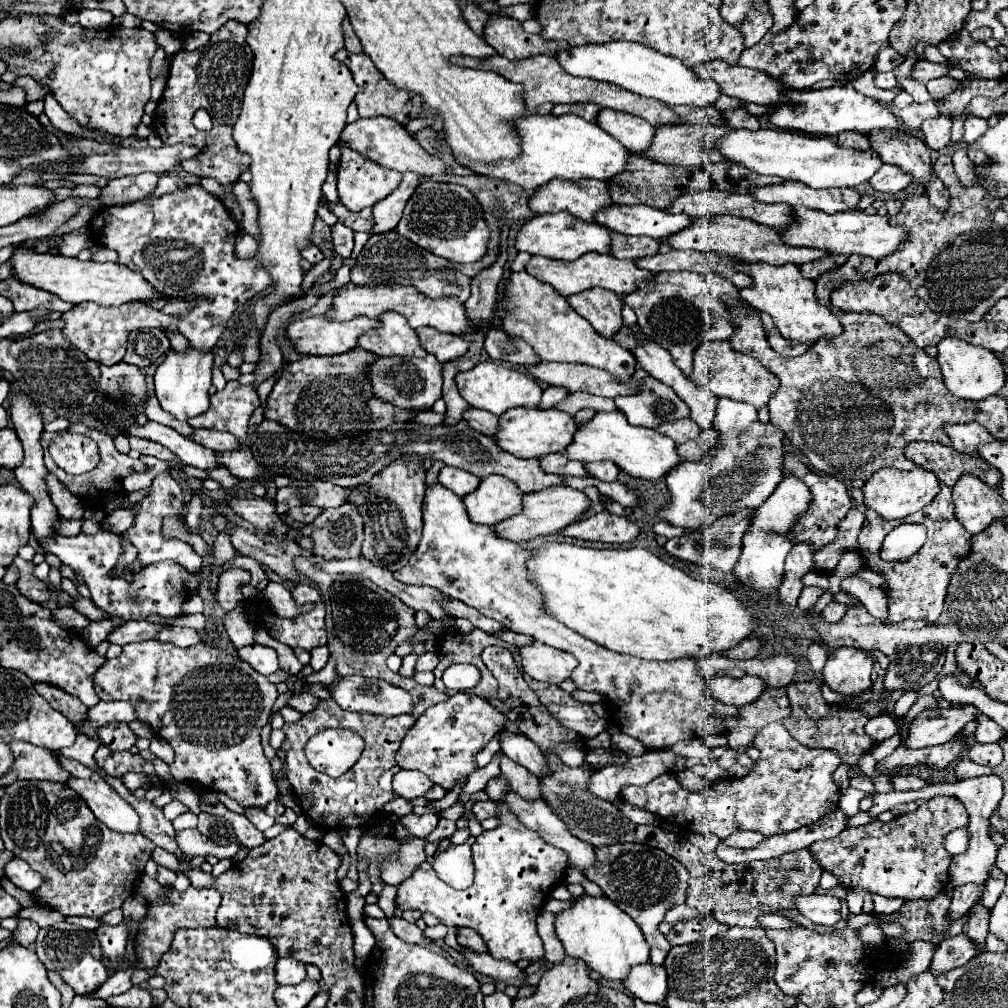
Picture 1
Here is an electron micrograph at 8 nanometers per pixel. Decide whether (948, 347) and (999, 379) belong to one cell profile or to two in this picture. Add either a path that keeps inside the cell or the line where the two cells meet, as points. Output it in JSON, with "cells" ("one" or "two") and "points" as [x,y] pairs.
{"cells":"one","points":[[973,363]]}

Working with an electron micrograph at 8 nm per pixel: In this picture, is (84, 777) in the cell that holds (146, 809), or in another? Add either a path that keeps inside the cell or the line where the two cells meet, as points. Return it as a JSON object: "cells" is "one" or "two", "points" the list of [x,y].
{"cells":"two","points":[[100,771],[106,782],[137,810],[138,816],[140,816],[139,833]]}

